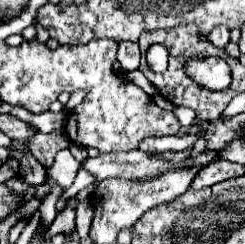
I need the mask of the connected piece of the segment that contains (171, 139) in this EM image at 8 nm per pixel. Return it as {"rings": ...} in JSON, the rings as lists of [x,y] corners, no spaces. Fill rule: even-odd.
{"rings":[[[186,134],[186,136],[162,136],[162,138],[146,138],[138,150],[144,152],[180,152],[192,146],[198,140],[196,134]]]}

